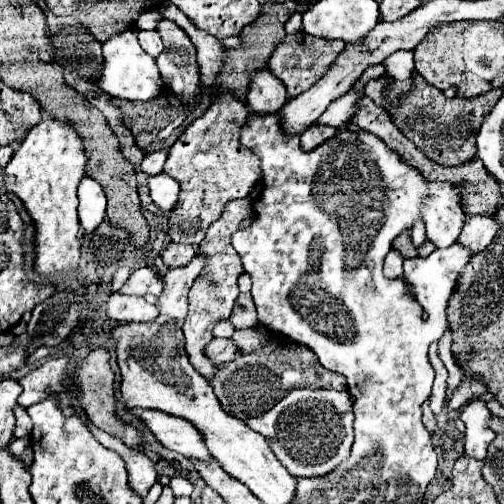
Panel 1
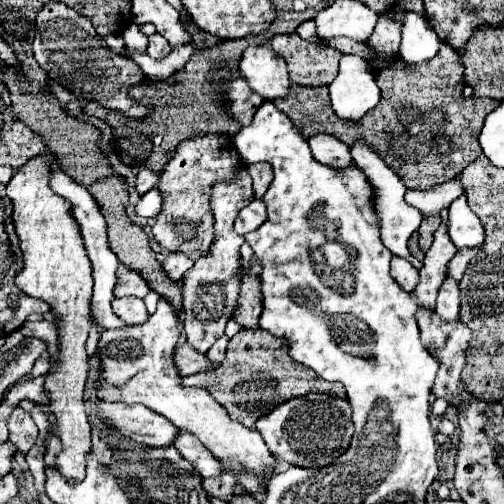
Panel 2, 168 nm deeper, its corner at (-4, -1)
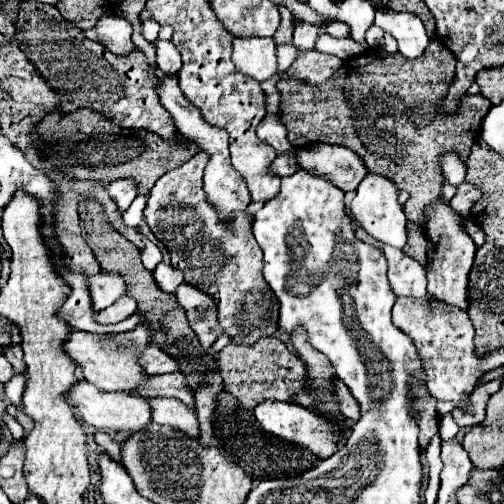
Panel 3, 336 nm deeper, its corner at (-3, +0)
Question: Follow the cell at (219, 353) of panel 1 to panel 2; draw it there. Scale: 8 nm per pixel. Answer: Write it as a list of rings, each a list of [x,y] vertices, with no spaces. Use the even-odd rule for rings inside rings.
[[[187,342],[181,346],[175,346],[175,366],[179,366],[179,374],[181,376],[189,376],[189,374],[197,374],[209,368],[207,356],[197,352],[193,346],[189,346]]]

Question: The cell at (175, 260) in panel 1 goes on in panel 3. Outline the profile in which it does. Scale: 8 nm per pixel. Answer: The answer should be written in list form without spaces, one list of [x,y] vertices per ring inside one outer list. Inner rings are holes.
[[[158,263],[156,269],[152,271],[156,283],[162,287],[162,291],[166,293],[174,293],[176,287],[184,281],[184,273],[172,265],[166,265],[166,263]]]

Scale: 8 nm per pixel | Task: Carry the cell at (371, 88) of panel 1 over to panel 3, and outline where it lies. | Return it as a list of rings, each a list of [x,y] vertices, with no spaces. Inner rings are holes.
[[[432,41],[432,43],[428,45],[428,49],[424,51],[424,55],[420,55],[420,57],[416,57],[416,59],[406,59],[406,57],[400,55],[400,53],[386,55],[386,51],[382,51],[382,49],[370,49],[370,51],[362,53],[362,57],[352,57],[350,61],[344,61],[342,67],[338,69],[338,73],[334,73],[334,77],[330,77],[330,79],[324,81],[322,85],[308,85],[308,83],[300,83],[300,81],[294,81],[294,79],[280,79],[280,81],[276,83],[276,87],[278,87],[280,95],[282,95],[280,113],[278,113],[278,115],[282,117],[282,123],[284,123],[286,129],[288,129],[288,139],[290,139],[290,143],[292,143],[296,149],[300,149],[300,147],[304,147],[304,145],[310,145],[310,143],[344,145],[344,147],[352,149],[352,151],[364,161],[364,165],[368,167],[368,171],[378,173],[378,175],[384,175],[384,177],[392,179],[392,181],[398,185],[398,189],[408,191],[408,193],[410,193],[410,199],[404,203],[404,213],[406,213],[406,217],[408,217],[407,230],[408,223],[411,223],[409,221],[416,223],[416,225],[422,227],[422,229],[426,229],[426,213],[424,213],[424,209],[426,209],[428,205],[434,205],[434,203],[440,199],[440,195],[442,195],[442,185],[446,183],[444,173],[442,173],[442,169],[440,169],[440,155],[454,151],[454,153],[460,155],[462,163],[466,163],[466,159],[468,159],[468,155],[470,155],[470,147],[472,147],[472,143],[474,143],[474,141],[478,139],[478,135],[480,135],[482,119],[484,119],[486,113],[490,111],[490,107],[482,107],[482,113],[478,113],[478,119],[442,119],[440,103],[442,103],[442,99],[446,97],[446,93],[448,93],[448,89],[450,89],[450,83],[452,83],[452,79],[454,79],[455,65],[456,57],[454,57],[454,55],[450,53],[450,49],[446,49],[440,41]],[[348,93],[350,93],[350,99],[348,99]],[[396,97],[398,97],[404,105],[396,105]]]

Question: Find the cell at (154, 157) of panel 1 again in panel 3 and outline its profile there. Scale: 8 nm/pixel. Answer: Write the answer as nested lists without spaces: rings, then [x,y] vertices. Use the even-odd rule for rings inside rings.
[[[120,179],[120,181],[112,181],[110,187],[108,187],[108,191],[110,191],[112,199],[118,201],[116,205],[118,205],[120,213],[122,213],[136,199],[138,185],[136,185],[134,179]]]

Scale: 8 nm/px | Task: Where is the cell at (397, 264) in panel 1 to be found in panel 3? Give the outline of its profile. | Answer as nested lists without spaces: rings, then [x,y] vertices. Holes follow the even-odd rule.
[[[382,245],[388,259],[388,281],[396,295],[424,297],[426,295],[426,269],[416,259],[404,255],[400,249]]]

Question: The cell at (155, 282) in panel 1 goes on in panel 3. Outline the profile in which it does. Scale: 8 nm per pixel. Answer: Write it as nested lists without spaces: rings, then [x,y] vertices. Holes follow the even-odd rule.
[[[100,271],[90,277],[90,293],[92,293],[94,309],[100,311],[112,305],[120,295],[126,293],[126,281],[122,279],[120,273]]]

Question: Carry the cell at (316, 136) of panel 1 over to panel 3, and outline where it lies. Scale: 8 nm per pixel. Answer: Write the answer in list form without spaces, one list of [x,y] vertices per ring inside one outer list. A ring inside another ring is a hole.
[[[308,145],[304,149],[296,149],[296,159],[300,167],[328,177],[330,181],[334,181],[334,185],[338,185],[344,191],[354,191],[362,177],[368,173],[360,157],[354,151],[340,145]]]

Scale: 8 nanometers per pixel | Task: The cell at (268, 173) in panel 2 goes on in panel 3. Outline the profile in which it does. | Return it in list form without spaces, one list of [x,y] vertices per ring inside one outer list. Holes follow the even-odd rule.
[[[288,153],[288,155],[278,155],[274,161],[272,161],[272,165],[270,165],[270,173],[274,173],[274,175],[290,175],[290,173],[294,173],[294,169],[298,169],[300,165],[298,165],[298,161],[296,161],[296,155],[294,153]]]

